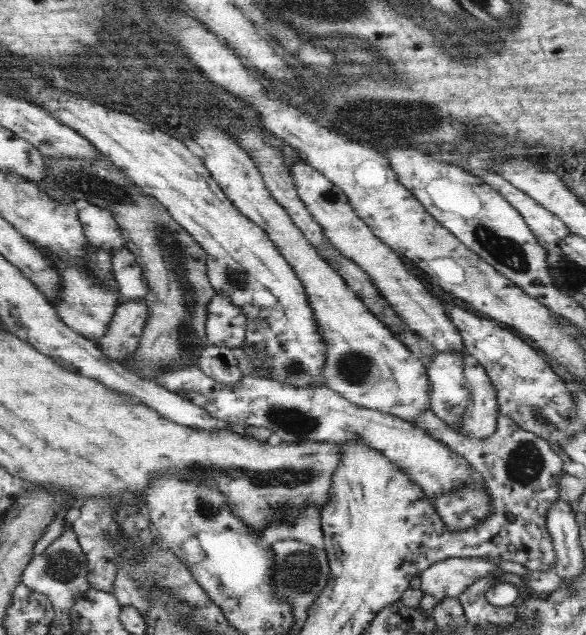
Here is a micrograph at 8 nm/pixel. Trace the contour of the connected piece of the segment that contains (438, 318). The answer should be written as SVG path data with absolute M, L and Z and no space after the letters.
M296 160L291 166L289 166L291 178L293 178L293 184L295 184L295 190L301 202L305 204L311 216L319 226L321 226L321 232L325 234L325 238L329 240L329 243L337 248L337 251L341 252L341 255L351 260L351 262L357 264L357 267L361 268L369 278L371 282L375 284L375 288L379 290L379 294L390 304L390 307L397 312L397 315L405 322L408 329L420 333L425 339L432 341L432 344L438 351L445 351L445 349L452 349L459 353L457 349L464 349L463 340L461 340L461 334L457 332L455 324L449 320L449 314L445 312L444 305L439 303L425 287L423 283L407 269L403 263L401 255L395 250L391 249L385 242L382 242L353 209L350 204L349 198L346 193L336 185L333 185L329 178L323 177L313 166L310 166L306 161Z

